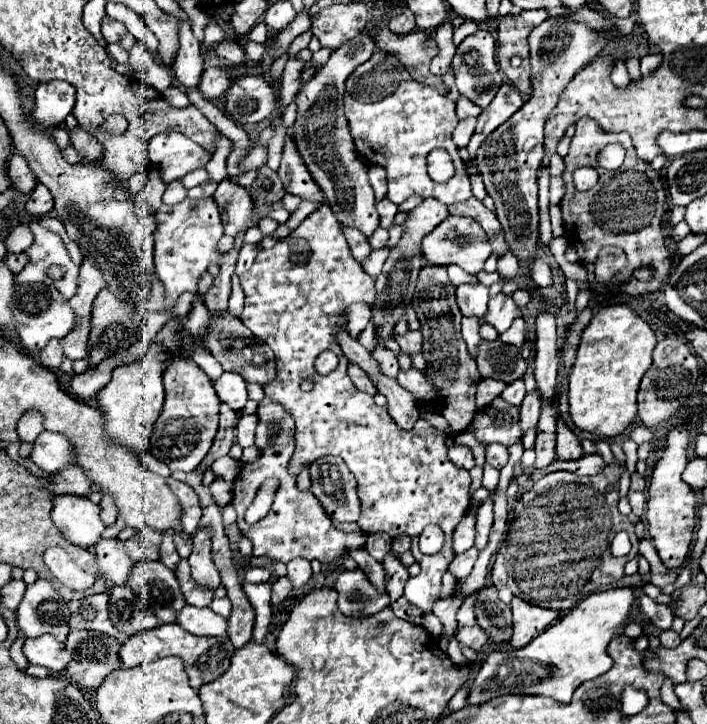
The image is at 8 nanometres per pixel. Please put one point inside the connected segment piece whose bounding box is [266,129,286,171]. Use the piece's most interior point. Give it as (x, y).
(275, 146)

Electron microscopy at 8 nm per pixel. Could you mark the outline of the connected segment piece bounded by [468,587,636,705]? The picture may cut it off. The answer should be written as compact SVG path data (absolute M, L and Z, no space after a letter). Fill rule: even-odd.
M616 587L592 593L584 601L580 601L568 615L544 629L526 647L490 653L470 687L468 705L478 705L480 701L490 701L492 697L508 693L546 695L560 703L568 703L578 685L596 679L612 667L614 661L608 655L608 643L620 629L624 629L634 601L634 587ZM520 659L532 665L520 665Z

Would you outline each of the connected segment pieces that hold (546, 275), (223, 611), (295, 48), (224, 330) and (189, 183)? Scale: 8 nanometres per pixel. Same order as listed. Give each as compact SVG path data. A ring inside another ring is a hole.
M536 259L532 263L532 279L540 289L548 289L552 287L552 269L542 259Z
M224 597L224 599L214 599L214 601L212 601L212 605L210 605L210 609L212 609L214 613L222 615L222 617L230 617L232 603L230 603L230 599L228 599L228 597Z
M310 28L307 32L302 33L294 39L288 50L289 56L295 56L300 50L307 48L312 36L313 34Z
M224 315L220 317L220 321L212 321L208 323L208 343L206 347L212 351L212 355L222 363L224 371L240 371L240 375L248 381L248 383L258 383L258 385L268 385L276 379L276 359L272 359L270 355L266 355L266 343L256 339L246 325L232 317L232 315Z
M194 169L192 173L188 173L184 179L182 179L182 185L184 187L196 187L200 185L202 181L210 181L210 175L206 169Z

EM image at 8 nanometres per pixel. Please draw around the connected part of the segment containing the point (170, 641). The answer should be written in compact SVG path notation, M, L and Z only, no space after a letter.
M178 623L140 631L132 637L128 637L126 643L120 647L120 659L122 659L124 667L138 667L138 665L152 663L156 659L170 657L170 655L180 657L184 661L186 673L190 677L190 687L196 691L200 685L214 681L228 669L232 653L234 653L234 645L228 641L228 637L196 637L196 635L188 633L186 629L182 629Z

